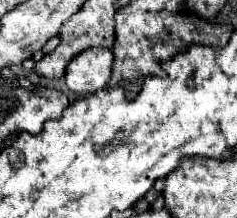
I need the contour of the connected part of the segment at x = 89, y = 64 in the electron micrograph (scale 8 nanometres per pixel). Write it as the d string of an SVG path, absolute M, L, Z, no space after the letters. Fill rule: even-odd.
M89 48L73 56L65 70L65 84L75 94L93 94L103 90L111 78L111 50Z

